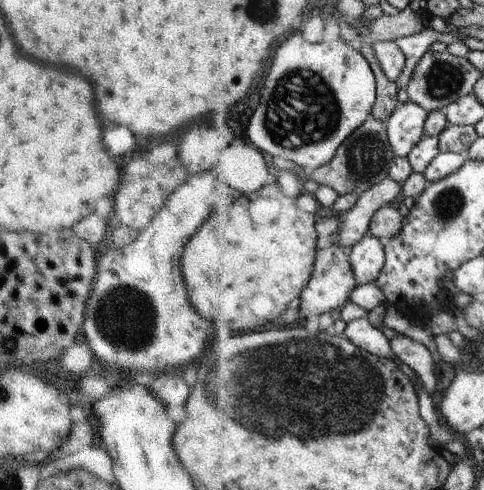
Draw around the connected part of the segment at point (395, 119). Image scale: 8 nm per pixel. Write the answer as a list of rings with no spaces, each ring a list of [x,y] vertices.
[[[419,102],[401,103],[386,122],[392,146],[398,157],[409,157],[410,153],[425,137],[425,128],[430,112]]]

